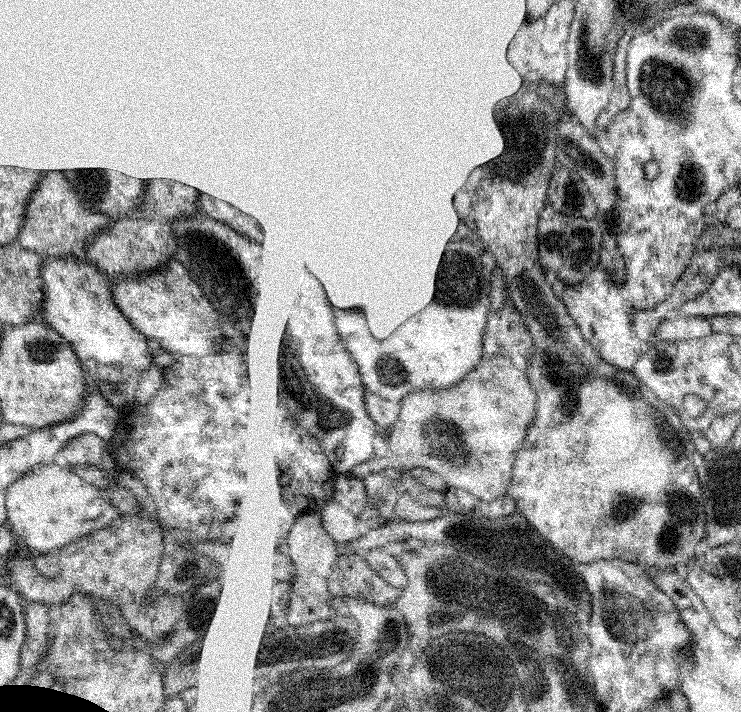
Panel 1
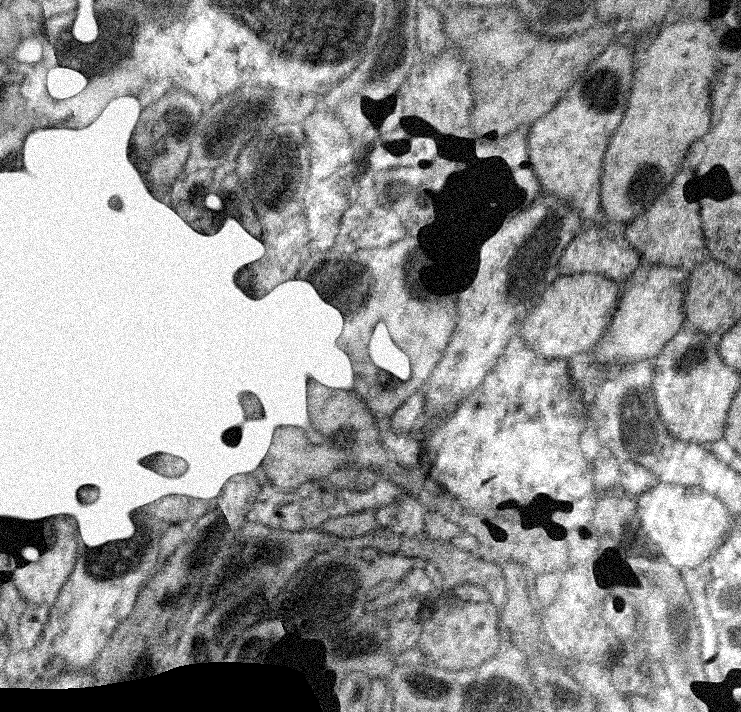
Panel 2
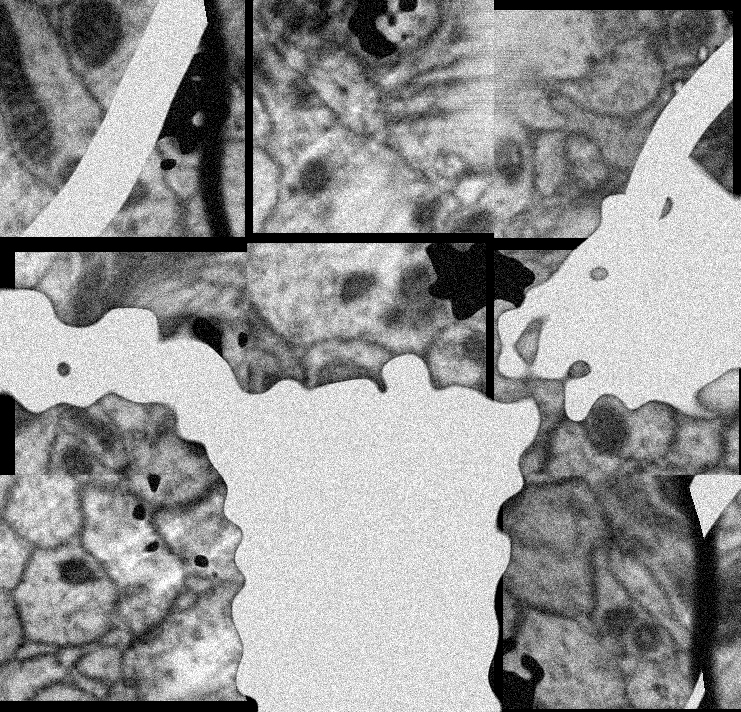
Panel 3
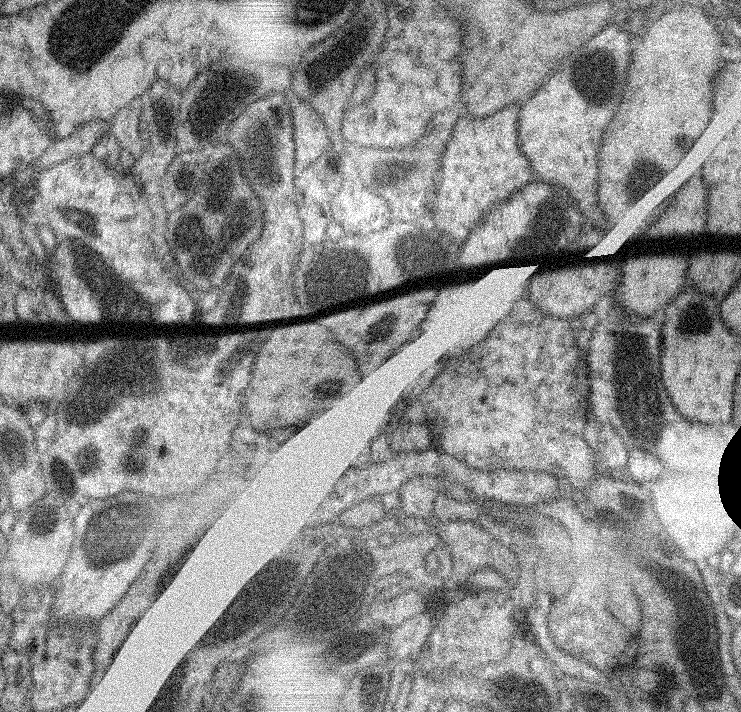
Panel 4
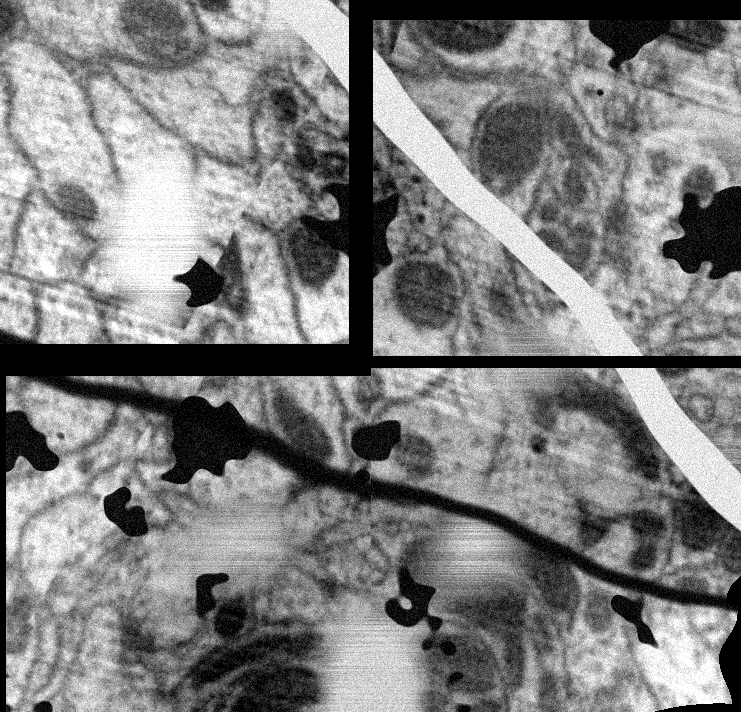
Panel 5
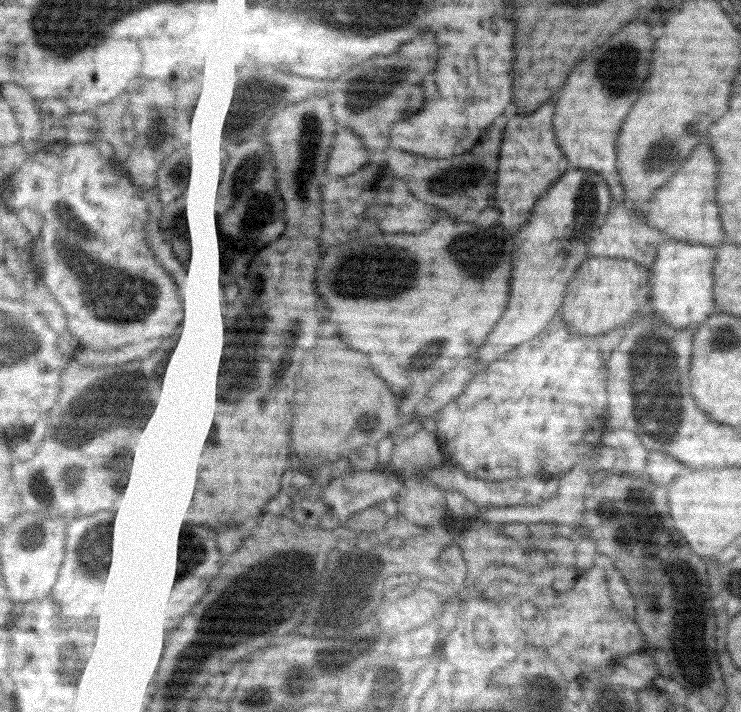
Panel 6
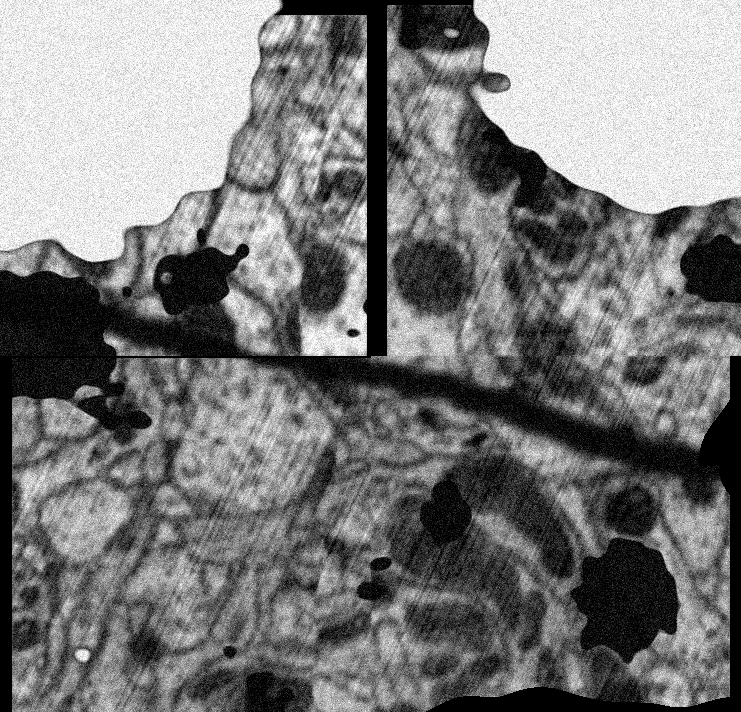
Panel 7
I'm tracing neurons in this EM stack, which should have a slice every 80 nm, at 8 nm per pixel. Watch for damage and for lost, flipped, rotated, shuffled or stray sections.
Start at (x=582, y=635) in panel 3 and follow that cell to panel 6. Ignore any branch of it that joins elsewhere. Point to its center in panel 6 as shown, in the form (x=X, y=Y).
(x=530, y=157)

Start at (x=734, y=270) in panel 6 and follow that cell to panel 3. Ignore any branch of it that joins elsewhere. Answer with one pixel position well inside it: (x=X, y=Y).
(x=42, y=505)

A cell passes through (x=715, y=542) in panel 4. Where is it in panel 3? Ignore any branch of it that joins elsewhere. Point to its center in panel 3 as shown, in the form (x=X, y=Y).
(x=560, y=40)

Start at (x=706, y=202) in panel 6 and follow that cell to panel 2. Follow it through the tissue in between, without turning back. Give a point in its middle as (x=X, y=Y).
(x=669, y=233)

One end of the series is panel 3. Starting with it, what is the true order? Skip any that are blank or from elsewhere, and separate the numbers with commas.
3, 1, 5, 7, 2, 4, 6

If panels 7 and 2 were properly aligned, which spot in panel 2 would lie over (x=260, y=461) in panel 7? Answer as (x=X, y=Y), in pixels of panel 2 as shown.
(x=502, y=480)

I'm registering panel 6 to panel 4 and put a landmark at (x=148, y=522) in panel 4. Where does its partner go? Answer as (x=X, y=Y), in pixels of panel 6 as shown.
(x=196, y=556)

